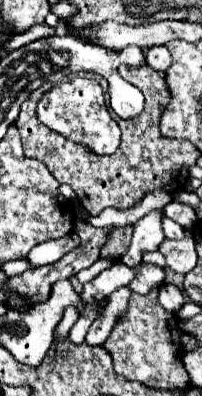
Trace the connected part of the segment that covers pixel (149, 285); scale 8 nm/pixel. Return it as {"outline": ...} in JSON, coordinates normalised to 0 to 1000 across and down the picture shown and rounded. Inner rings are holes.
{"outline":[[[738,667],[678,672],[678,697],[639,712],[658,737],[678,742],[738,742],[757,727],[787,727],[807,717],[817,717],[817,682]]]}

